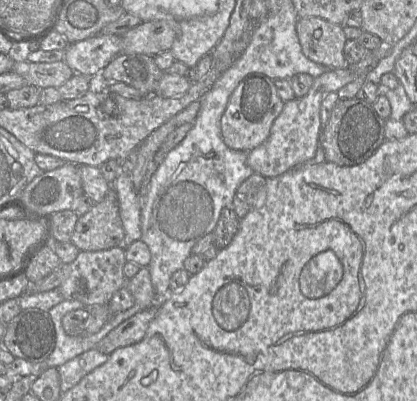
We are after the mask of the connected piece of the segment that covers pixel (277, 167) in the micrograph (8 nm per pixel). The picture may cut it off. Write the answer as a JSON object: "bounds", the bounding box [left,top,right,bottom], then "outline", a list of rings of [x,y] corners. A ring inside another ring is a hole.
{"bounds":[248,66,356,178],"outline":[[[350,66],[342,69],[331,69],[314,78],[313,84],[305,96],[295,97],[284,103],[281,113],[272,124],[267,140],[248,152],[248,166],[255,173],[266,178],[274,178],[311,161],[319,147],[319,136],[322,130],[320,119],[322,99],[330,92],[337,93],[340,88],[356,78]]]}

